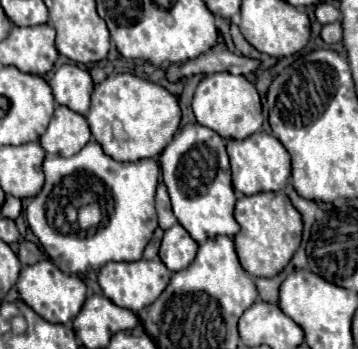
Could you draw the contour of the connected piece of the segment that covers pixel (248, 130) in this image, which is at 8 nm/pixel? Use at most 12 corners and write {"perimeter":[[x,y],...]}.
{"perimeter":[[208,74],[194,92],[196,120],[222,138],[262,126],[250,80]]}

